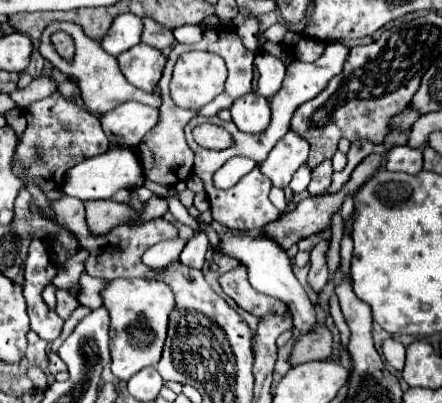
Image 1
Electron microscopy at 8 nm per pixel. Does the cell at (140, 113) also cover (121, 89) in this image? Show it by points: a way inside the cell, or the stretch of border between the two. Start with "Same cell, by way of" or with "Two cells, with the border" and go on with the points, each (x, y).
Two cells, with the border (99, 116), (107, 114), (110, 110), (113, 110), (113, 107), (129, 101), (136, 101), (159, 108)

